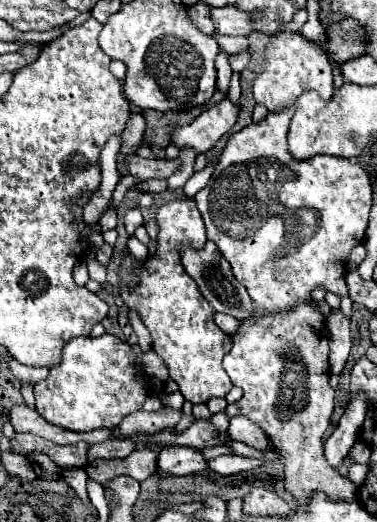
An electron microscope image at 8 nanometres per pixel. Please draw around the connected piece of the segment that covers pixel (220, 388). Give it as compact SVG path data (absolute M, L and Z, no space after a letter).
M179 198L179 200L173 200L173 202L159 208L157 222L159 222L157 252L147 254L147 258L143 262L131 260L131 272L139 276L137 284L127 284L125 282L127 256L131 256L131 254L129 254L129 250L123 252L123 262L119 266L119 296L123 298L123 302L127 302L127 306L131 310L137 310L141 322L151 332L153 350L167 362L169 376L171 376L171 380L175 380L179 384L179 392L183 394L185 400L189 400L193 404L199 404L199 402L207 402L213 396L223 398L231 390L231 380L229 380L229 376L227 376L227 372L223 370L223 364L221 364L227 350L231 350L231 338L215 324L215 320L213 320L215 310L203 298L203 294L199 294L199 286L195 286L195 280L185 272L185 268L181 264L181 246L183 244L205 244L207 242L203 218L201 218L201 214L199 214L193 200Z

